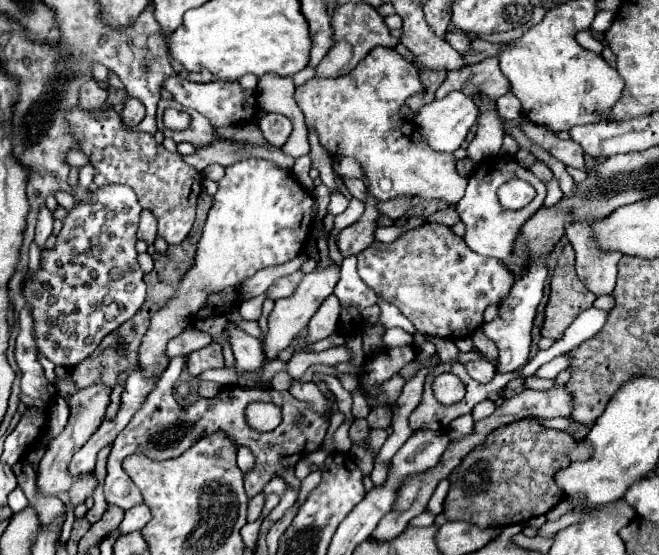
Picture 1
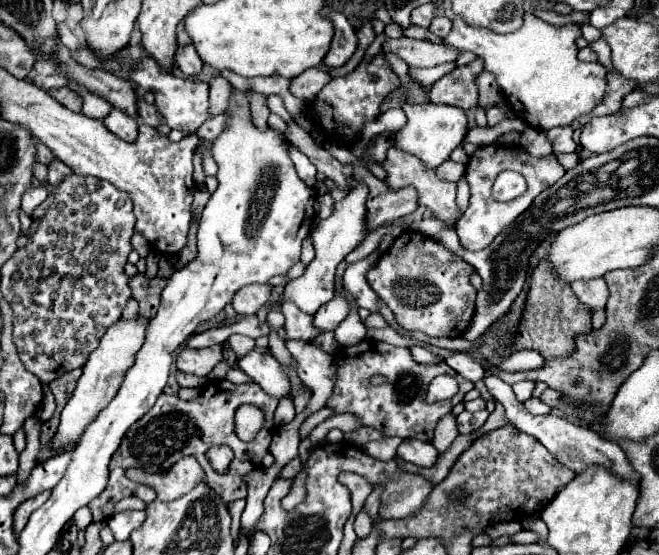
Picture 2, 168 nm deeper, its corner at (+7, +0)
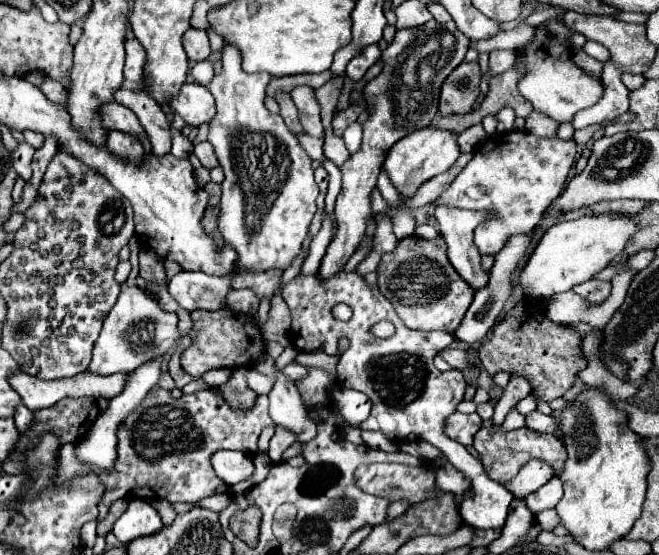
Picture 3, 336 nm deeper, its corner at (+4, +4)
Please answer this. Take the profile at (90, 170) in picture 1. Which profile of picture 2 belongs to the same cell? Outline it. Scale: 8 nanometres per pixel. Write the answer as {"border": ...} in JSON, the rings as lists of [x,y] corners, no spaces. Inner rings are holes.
{"border":[[[53,160],[53,162],[49,164],[49,172],[47,172],[47,182],[49,182],[51,186],[53,186],[53,184],[61,182],[61,178],[63,178],[63,176],[69,176],[69,174],[73,174],[69,166],[65,166],[65,164],[61,162],[61,160]]]}

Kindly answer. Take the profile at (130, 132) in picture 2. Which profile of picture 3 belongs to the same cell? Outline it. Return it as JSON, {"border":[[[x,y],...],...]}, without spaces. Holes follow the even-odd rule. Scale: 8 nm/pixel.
{"border":[[[108,130],[108,140],[106,140],[108,148],[116,154],[122,156],[126,160],[140,160],[140,156],[144,154],[144,146],[138,142],[136,136],[128,134],[128,132],[120,132],[120,130]]]}

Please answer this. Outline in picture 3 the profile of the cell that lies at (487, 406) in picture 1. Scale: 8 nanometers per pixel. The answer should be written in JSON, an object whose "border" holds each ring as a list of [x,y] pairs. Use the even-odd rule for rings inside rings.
{"border":[[[454,412],[446,420],[446,434],[464,446],[472,444],[472,438],[480,428],[482,428],[482,418],[476,412],[472,412],[472,414]]]}

